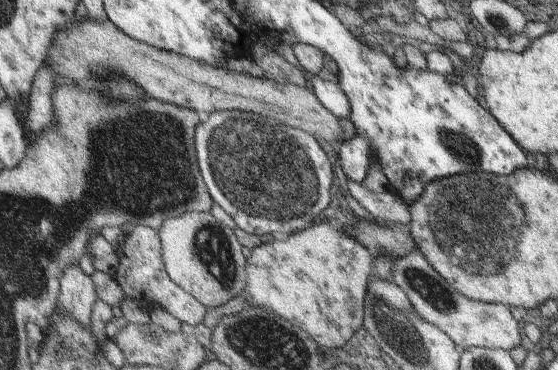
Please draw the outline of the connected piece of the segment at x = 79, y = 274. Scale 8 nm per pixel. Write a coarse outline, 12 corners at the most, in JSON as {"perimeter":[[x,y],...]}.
{"perimeter":[[65,267],[56,298],[62,316],[86,328],[97,300],[91,276]]}

